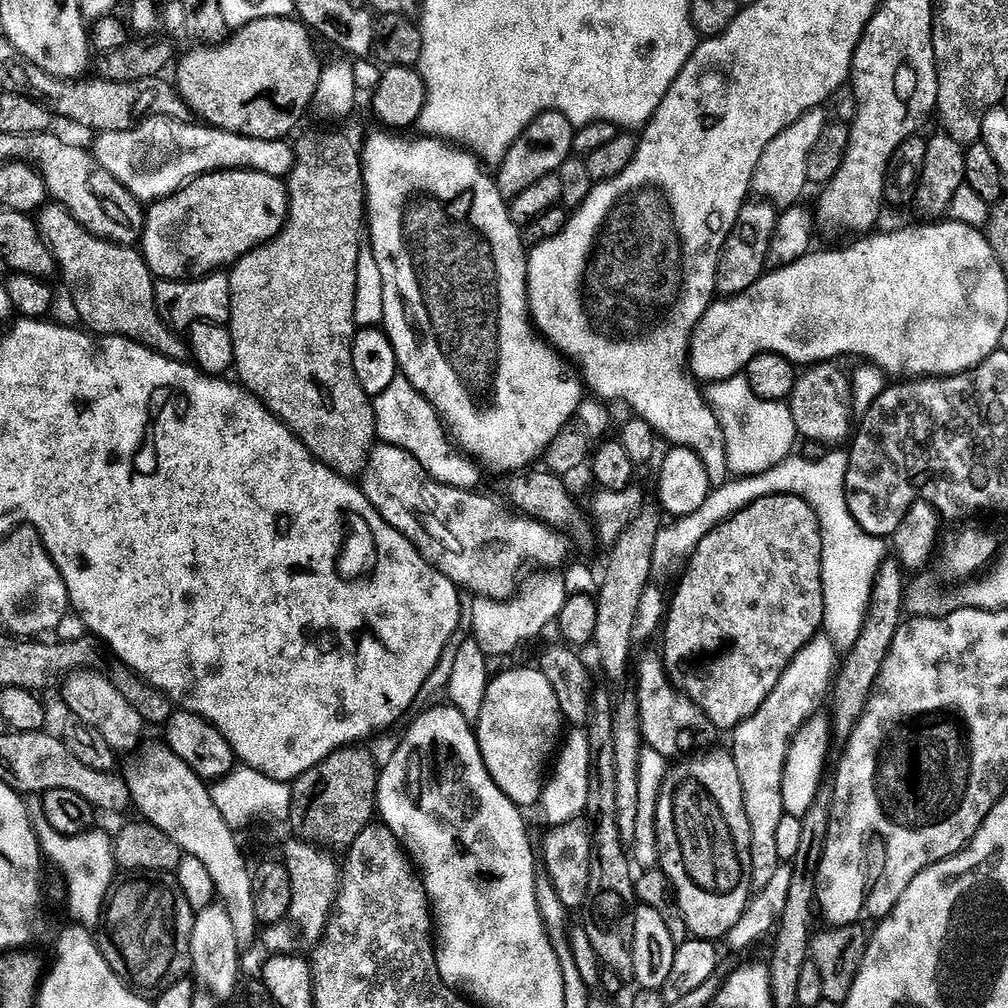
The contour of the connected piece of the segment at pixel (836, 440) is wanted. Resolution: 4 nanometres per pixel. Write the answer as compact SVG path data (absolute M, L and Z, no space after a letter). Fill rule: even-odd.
M821 362L805 367L796 377L796 385L786 403L792 412L794 426L801 437L813 440L816 444L840 446L849 439L854 422L850 409L850 380L836 369L832 362Z

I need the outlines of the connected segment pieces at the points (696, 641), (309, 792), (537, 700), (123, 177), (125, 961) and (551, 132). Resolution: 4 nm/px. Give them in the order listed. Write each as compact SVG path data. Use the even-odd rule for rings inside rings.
M773 494L746 506L738 514L722 522L697 546L686 561L688 569L672 596L672 609L668 612L668 621L664 624L664 648L662 656L667 667L674 670L680 668L685 676L683 687L687 689L693 700L699 703L701 710L708 715L709 721L720 728L735 729L737 724L750 717L762 706L774 686L782 678L782 674L790 666L790 662L806 647L824 627L824 587L822 586L822 534L816 511L800 496Z
M368 746L339 748L310 770L303 772L291 785L295 815L300 815L304 819L304 828L309 832L307 835L313 841L323 842L325 845L344 844L343 846L350 846L358 838L358 834L362 834L362 830L366 830L366 826L373 823L378 812L376 792L380 789L381 769L378 764L376 768L376 760L372 757L371 750L364 747Z
M535 667L504 672L489 683L478 717L480 725L477 723L474 728L476 740L493 782L521 809L539 805L546 783L544 752L551 750L556 739L561 739L562 717L554 686Z
M166 116L143 120L129 132L101 132L95 139L95 163L111 174L137 202L164 200L197 176L207 176L210 172L251 170L284 178L292 171L295 160L293 145L287 139L246 138L200 122L170 120Z
M158 872L124 879L128 880L121 879L113 887L102 916L102 928L108 931L102 951L125 984L140 994L159 994L189 975L197 911L191 908L175 875Z
M543 112L541 116L531 120L499 164L497 172L500 173L495 173L494 176L498 190L505 200L510 202L522 190L526 190L526 186L538 182L538 178L559 173L560 167L573 155L572 143L575 137L576 128L560 112Z

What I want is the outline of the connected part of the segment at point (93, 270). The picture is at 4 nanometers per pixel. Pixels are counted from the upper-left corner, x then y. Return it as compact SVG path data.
M59 202L49 203L39 209L38 227L40 237L44 239L44 243L48 245L48 249L52 251L52 256L56 260L59 275L64 275L64 280L68 283L68 292L72 295L72 304L76 307L77 314L80 315L81 322L79 321L79 323L89 333L95 334L97 337L121 336L124 340L133 340L135 344L143 344L151 352L156 352L158 355L171 360L184 362L189 359L190 349L185 337L181 333L179 336L160 317L160 308L156 305L157 281L148 269L148 264L144 261L143 255L135 247L114 244L110 240L104 240L101 236L95 236L93 232L82 227L72 217L71 212Z

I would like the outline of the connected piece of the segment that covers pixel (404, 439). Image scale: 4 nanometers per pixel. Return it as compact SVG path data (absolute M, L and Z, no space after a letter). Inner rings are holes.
M398 374L382 395L373 399L373 408L376 435L381 443L406 450L412 457L417 458L419 464L440 484L464 491L475 491L480 486L479 476L470 474L473 463L471 459L465 455L462 457L450 452L440 452L446 444L442 437L447 437L447 425L433 404L425 399L403 374Z

